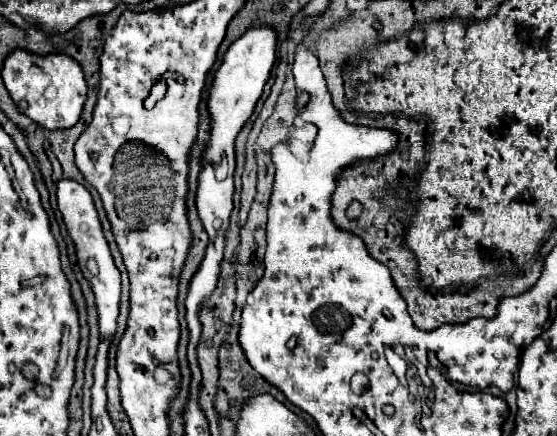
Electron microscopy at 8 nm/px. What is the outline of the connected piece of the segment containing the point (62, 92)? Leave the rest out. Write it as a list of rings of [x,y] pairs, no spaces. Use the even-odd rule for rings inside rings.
[[[13,52],[7,56],[3,66],[3,82],[17,106],[25,104],[23,112],[45,130],[73,128],[87,100],[87,82],[79,62],[65,54],[33,56],[31,52]],[[25,100],[25,102],[23,102]]]

